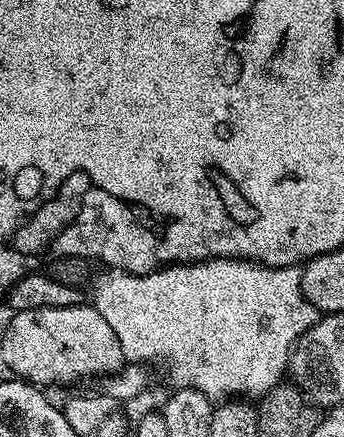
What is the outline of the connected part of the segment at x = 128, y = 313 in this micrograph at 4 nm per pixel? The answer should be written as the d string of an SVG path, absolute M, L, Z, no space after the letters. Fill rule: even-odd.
M218 259L176 262L140 276L118 270L106 274L94 281L93 306L117 334L124 361L144 366L164 364L175 388L192 388L212 402L263 397L280 383L279 375L288 371L292 348L317 319L316 308L303 296L303 274L298 267L270 268L251 260Z

